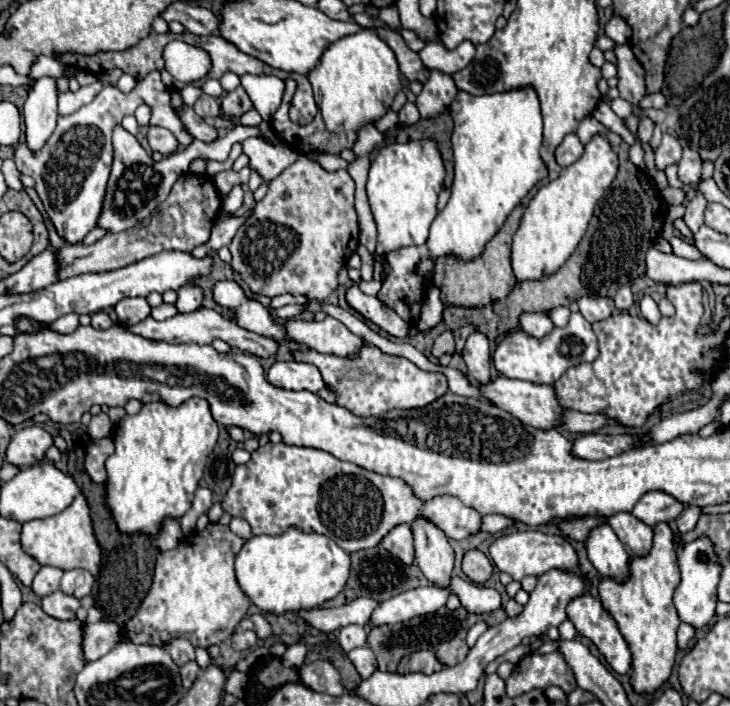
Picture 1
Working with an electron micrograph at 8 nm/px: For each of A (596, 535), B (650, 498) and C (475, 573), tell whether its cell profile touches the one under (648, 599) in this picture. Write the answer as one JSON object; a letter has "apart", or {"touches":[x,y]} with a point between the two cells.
{"A":{"touches":[623,579]},"B":{"touches":[658,522]},"C":"apart"}

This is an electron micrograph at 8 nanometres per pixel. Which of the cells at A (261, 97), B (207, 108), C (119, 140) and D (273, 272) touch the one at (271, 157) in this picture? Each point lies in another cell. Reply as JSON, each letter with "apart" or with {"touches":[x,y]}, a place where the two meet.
{"A":"apart","B":"apart","C":{"touches":[252,136]},"D":{"touches":[284,169]}}

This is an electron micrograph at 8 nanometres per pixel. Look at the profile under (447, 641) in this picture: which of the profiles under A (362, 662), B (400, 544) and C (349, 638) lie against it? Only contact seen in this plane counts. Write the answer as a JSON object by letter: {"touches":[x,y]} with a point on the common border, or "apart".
{"A":{"touches":[374,654]},"B":"apart","C":{"touches":[367,636]}}

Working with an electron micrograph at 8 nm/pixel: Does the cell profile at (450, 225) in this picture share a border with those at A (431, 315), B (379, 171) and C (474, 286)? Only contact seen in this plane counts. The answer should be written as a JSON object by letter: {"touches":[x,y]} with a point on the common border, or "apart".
{"A":{"touches":[422,304]},"B":{"touches":[415,245]},"C":{"touches":[482,250]}}

